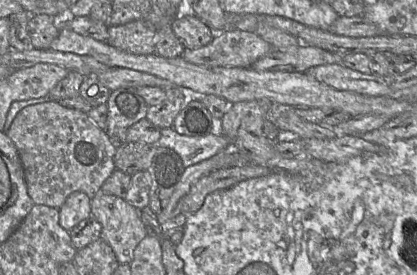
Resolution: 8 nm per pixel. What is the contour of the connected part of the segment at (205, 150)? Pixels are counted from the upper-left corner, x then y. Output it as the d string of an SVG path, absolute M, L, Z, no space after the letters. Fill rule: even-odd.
M171 127L161 129L161 136L157 145L168 147L176 151L180 155L185 168L187 168L229 148L231 141L223 135L181 135Z

